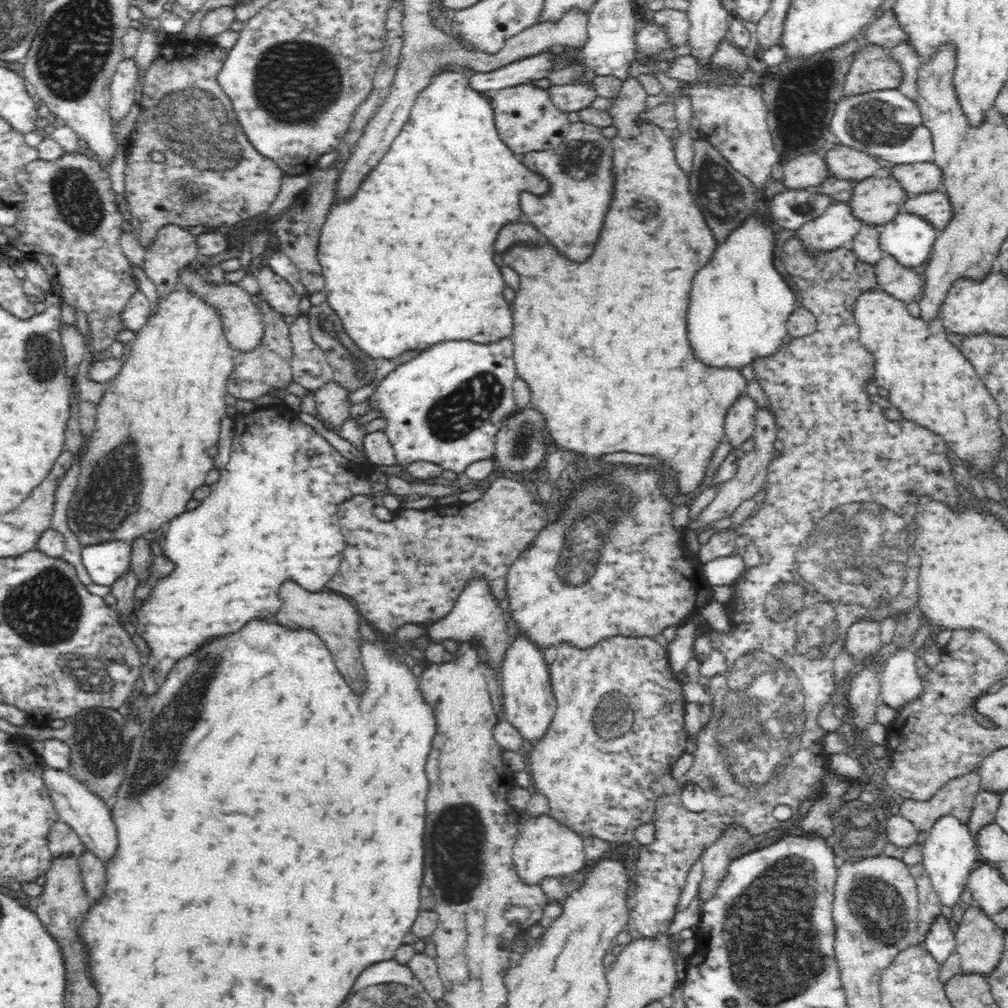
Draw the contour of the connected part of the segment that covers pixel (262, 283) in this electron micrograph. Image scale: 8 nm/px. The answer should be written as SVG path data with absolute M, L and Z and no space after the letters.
M266 266L255 273L259 292L273 310L283 315L297 315L301 298L292 285Z

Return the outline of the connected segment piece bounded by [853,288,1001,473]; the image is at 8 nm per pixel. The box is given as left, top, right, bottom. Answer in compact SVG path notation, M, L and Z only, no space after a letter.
M880 288L870 289L858 296L853 315L859 328L862 345L876 358L876 384L890 390L890 402L900 408L904 418L932 430L944 439L961 459L969 462L971 468L984 473L992 471L996 459L1001 456L1000 407L994 396L974 369L974 365L961 353L945 333L932 334L928 321L910 314L907 303L893 298Z

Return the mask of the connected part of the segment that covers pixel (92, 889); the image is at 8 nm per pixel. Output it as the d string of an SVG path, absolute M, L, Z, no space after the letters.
M82 849L78 854L78 865L87 896L92 900L100 900L106 892L106 867L98 857L90 851Z

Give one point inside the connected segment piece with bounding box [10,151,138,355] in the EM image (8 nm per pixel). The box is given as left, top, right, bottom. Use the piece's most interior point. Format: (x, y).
(71, 224)

